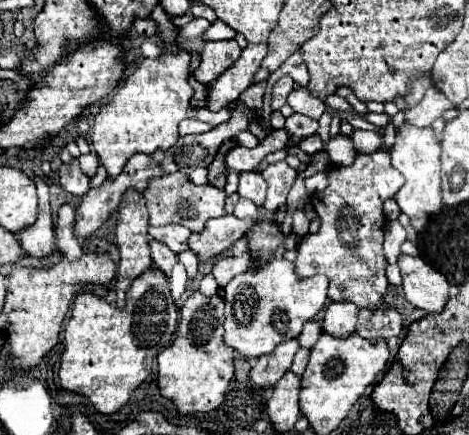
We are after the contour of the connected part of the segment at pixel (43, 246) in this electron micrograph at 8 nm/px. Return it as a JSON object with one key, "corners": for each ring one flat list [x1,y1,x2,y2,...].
{"corners":[[33,178,37,184,37,196,39,196,39,212,35,224,31,228,23,228,19,232,19,240,23,246,23,252,33,254,33,256,47,256,55,246,55,236,53,236,53,222,51,222,51,210,49,210,49,186,45,184,43,178]]}

